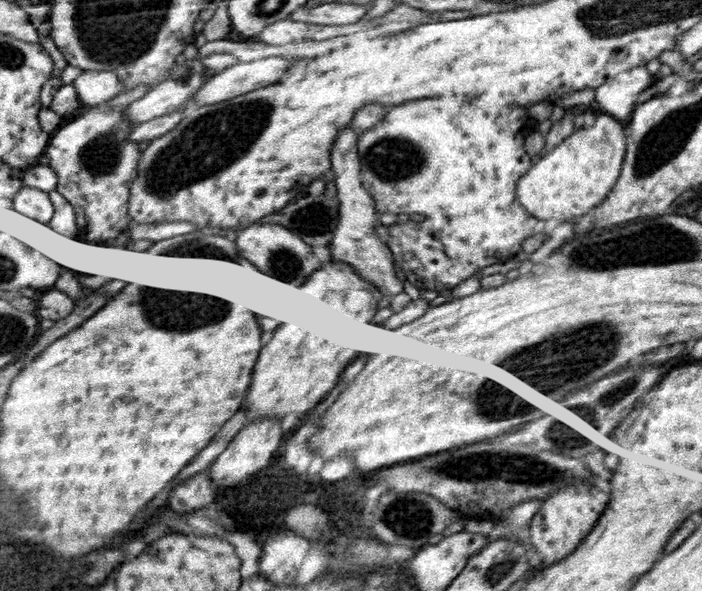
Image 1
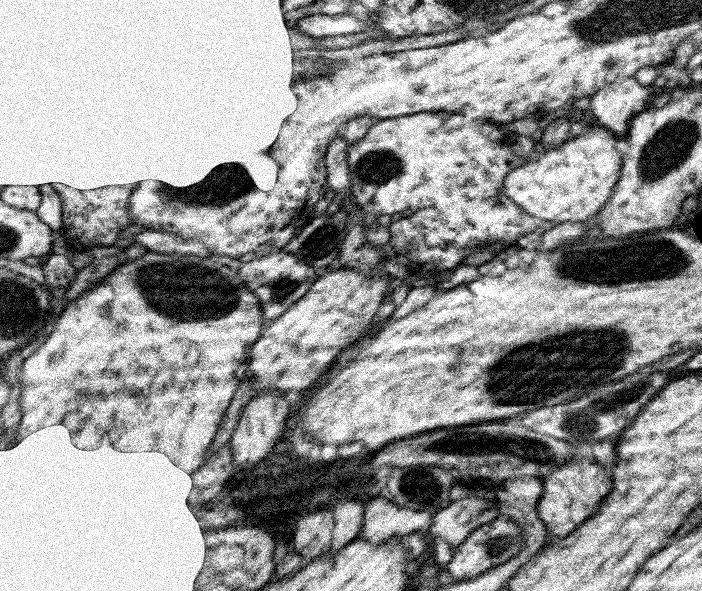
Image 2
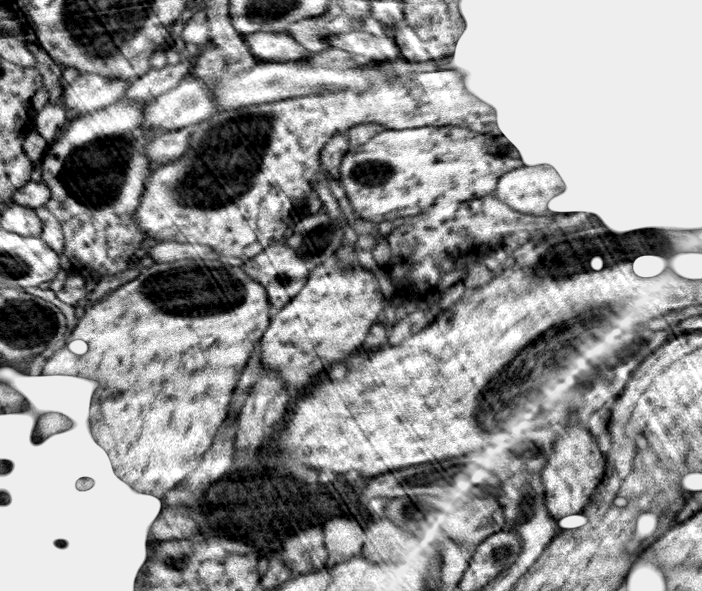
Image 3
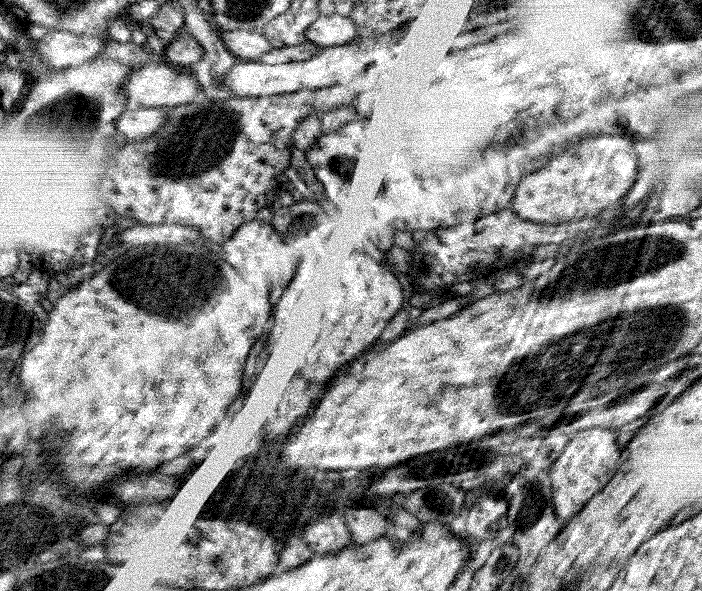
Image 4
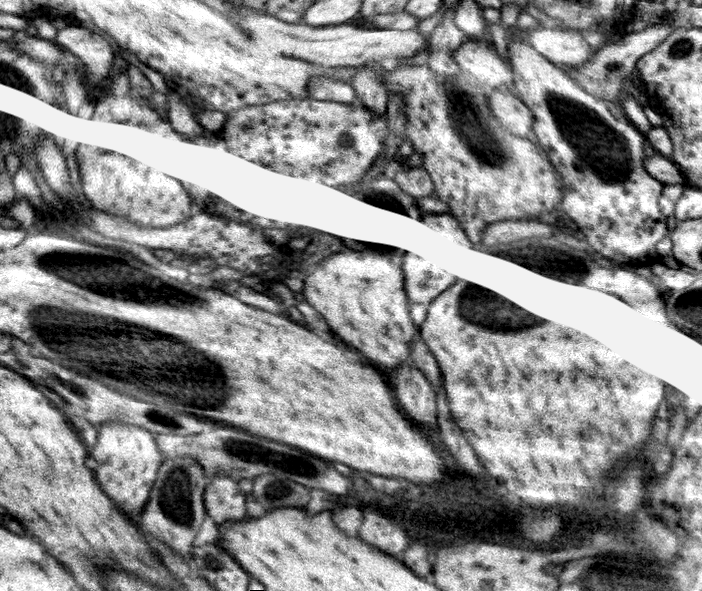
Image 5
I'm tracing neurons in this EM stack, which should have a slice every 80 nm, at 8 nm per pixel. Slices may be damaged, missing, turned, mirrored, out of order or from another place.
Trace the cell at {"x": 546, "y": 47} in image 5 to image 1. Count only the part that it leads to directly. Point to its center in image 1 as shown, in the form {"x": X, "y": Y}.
{"x": 93, "y": 88}

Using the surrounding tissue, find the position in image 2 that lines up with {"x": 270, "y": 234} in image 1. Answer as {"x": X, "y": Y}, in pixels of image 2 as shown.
{"x": 274, "y": 267}

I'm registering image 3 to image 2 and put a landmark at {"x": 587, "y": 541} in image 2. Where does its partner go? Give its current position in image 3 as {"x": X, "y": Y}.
{"x": 587, "y": 535}

